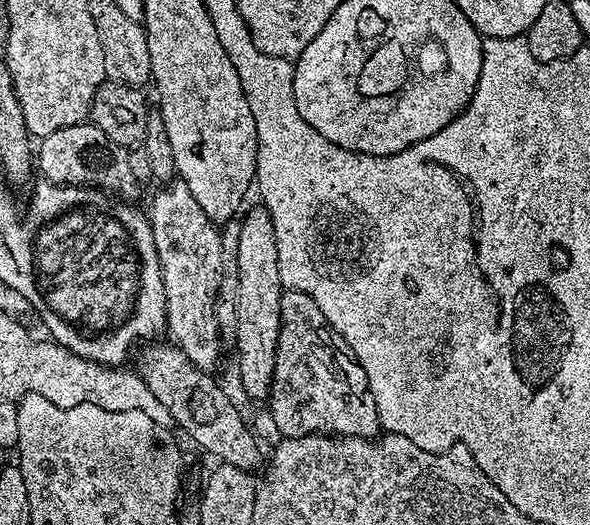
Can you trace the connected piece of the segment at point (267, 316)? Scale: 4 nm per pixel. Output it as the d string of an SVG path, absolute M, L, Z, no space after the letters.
M248 207L243 222L240 224L239 237L235 240L233 253L237 258L238 281L240 285L236 294L236 334L233 339L235 352L239 355L239 384L251 400L266 401L271 394L273 376L277 366L277 346L281 334L281 298L284 294L281 282L281 270L277 266L277 230L271 221L271 213L266 207Z

